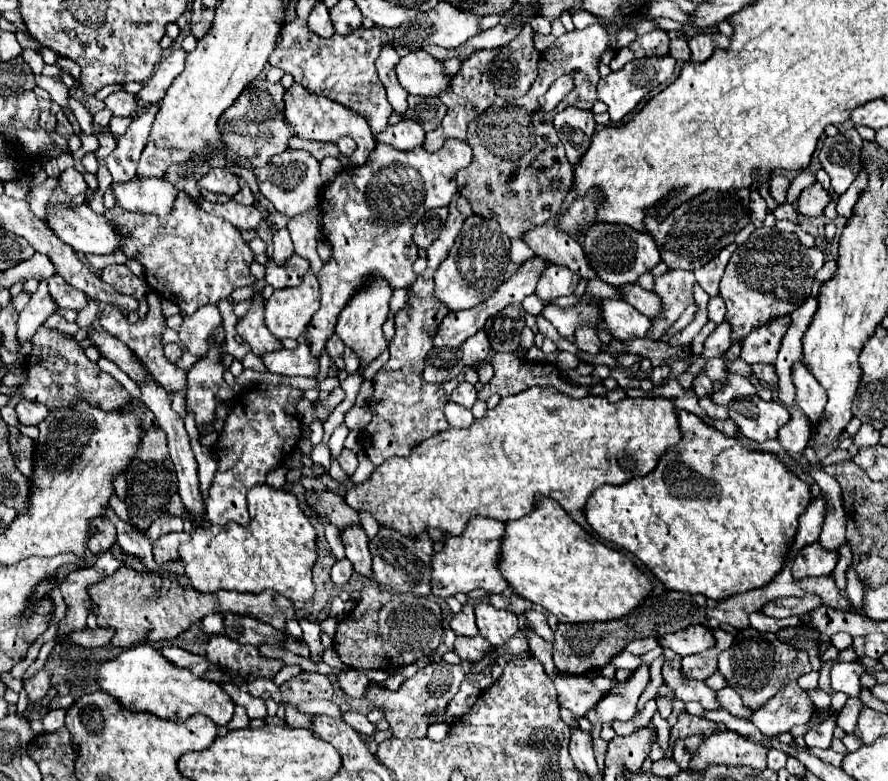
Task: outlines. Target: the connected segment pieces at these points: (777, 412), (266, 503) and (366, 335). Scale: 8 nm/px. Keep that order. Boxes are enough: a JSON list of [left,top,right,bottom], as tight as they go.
[[729,396,789,444],[179,484,317,602],[335,278,393,364]]

